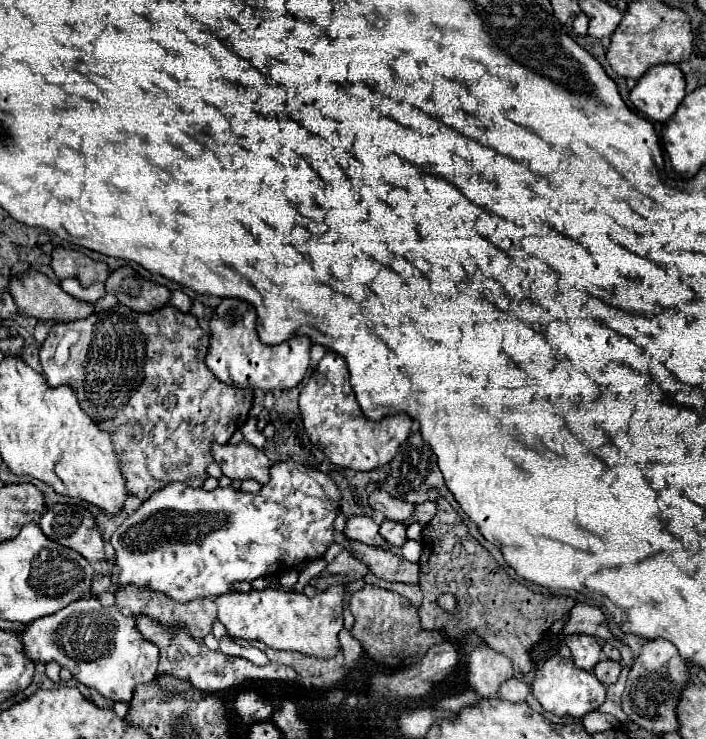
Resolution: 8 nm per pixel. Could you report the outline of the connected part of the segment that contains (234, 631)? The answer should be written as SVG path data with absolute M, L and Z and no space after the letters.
M330 585L326 591L308 599L304 593L288 593L282 589L262 589L250 593L226 593L214 597L218 607L218 621L226 627L230 637L256 639L272 649L300 651L314 657L334 657L340 649L338 633L342 621L342 585Z

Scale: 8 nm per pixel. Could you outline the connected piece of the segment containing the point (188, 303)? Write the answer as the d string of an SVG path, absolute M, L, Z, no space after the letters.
M172 291L172 297L170 297L170 305L174 305L176 309L182 311L182 313L188 313L192 306L192 299L182 293L182 291Z

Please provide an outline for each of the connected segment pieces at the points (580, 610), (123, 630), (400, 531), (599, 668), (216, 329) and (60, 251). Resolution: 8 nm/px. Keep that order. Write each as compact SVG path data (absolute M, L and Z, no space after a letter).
M576 603L570 613L568 613L568 621L562 627L564 635L572 635L572 633L584 633L584 635L592 635L598 639L612 639L614 635L608 631L608 625L602 617L600 607L592 607L588 603Z
M82 597L62 611L36 619L34 623L28 623L24 631L18 633L22 645L24 645L24 655L32 659L32 663L50 663L56 661L60 667L72 671L72 675L84 683L86 687L96 689L100 695L104 695L110 701L124 701L130 703L134 695L134 687L142 683L150 683L150 679L156 677L156 667L158 667L158 647L146 641L138 629L136 621L132 617L122 615L116 607L102 607L96 597Z
M386 521L380 525L380 533L382 537L392 545L392 547L400 547L406 541L406 525L396 523L396 521Z
M600 661L596 667L594 667L594 675L598 677L598 681L602 685L612 685L618 681L618 675L620 675L620 663L616 661Z
M224 297L220 305L214 309L210 319L210 351L206 357L208 369L228 385L250 387L250 389L290 389L296 387L310 363L310 347L312 341L302 335L282 345L264 345L254 333L254 307L242 299Z
M56 247L52 251L52 263L50 265L52 265L58 279L78 277L84 287L88 287L88 285L92 285L96 281L104 283L108 273L110 273L106 263L94 261L88 255L84 255L82 251L64 249L64 247Z

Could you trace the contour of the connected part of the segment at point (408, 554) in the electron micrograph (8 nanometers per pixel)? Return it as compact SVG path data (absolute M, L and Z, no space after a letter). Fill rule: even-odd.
M408 539L408 541L402 545L402 557L404 557L404 559L408 559L408 561L412 561L412 563L418 563L420 555L422 555L422 543L420 543L420 541Z

